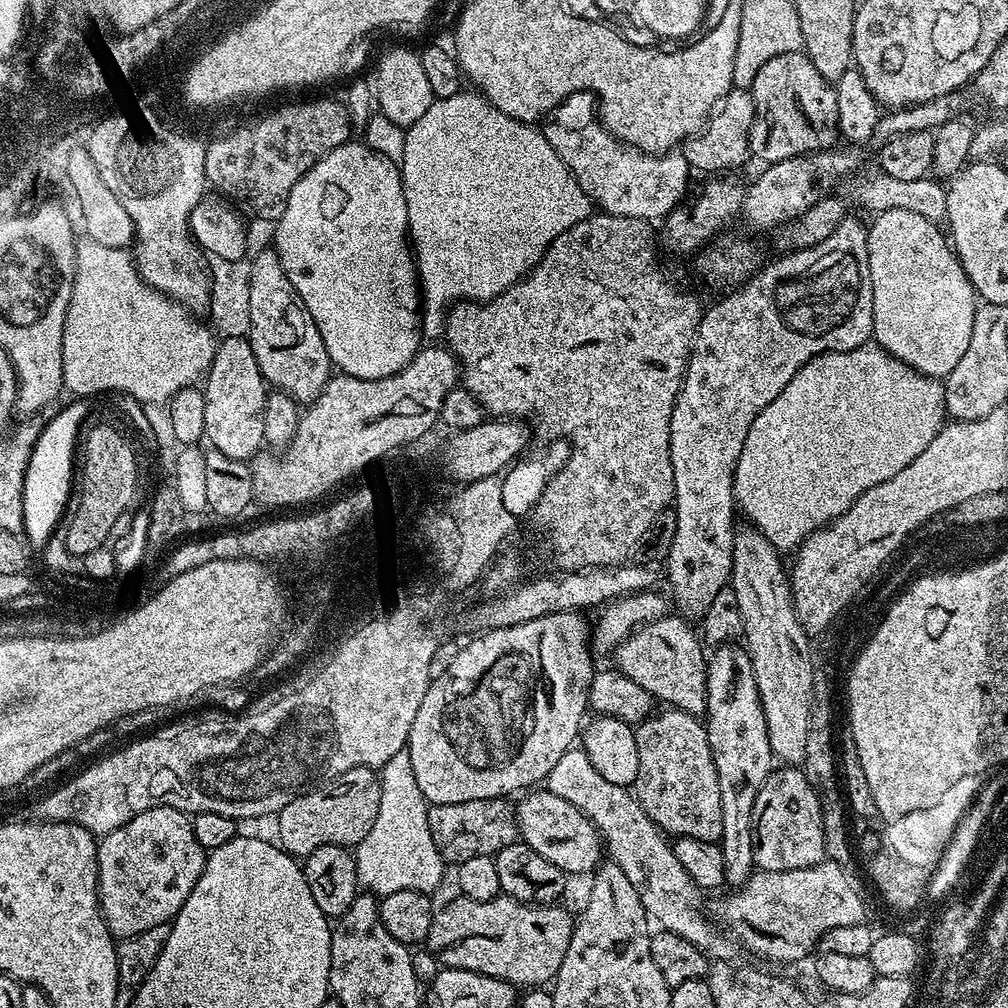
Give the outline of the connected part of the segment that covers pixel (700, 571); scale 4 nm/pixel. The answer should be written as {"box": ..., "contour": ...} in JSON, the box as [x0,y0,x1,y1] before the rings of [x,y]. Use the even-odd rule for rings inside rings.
{"box":[666,218,873,618],"contour":[[[859,218],[855,223],[847,223],[843,220],[840,231],[830,239],[832,240],[830,252],[840,252],[840,258],[838,258],[840,264],[834,264],[832,268],[826,266],[826,274],[820,274],[816,280],[806,278],[806,280],[798,280],[798,282],[778,284],[778,280],[768,280],[766,273],[760,270],[747,284],[741,285],[735,291],[729,291],[723,297],[725,300],[718,301],[709,312],[707,309],[700,317],[696,340],[692,343],[692,353],[688,359],[688,369],[684,375],[684,382],[680,385],[680,396],[676,399],[674,414],[670,418],[670,462],[674,462],[676,529],[674,530],[674,546],[670,546],[666,567],[668,567],[668,584],[672,587],[673,597],[671,596],[671,599],[674,604],[674,599],[676,599],[676,604],[680,607],[677,608],[679,615],[685,618],[693,618],[692,616],[703,618],[706,610],[710,610],[710,602],[714,602],[714,598],[718,598],[718,594],[723,588],[729,587],[732,579],[732,533],[734,531],[732,508],[734,512],[736,463],[742,454],[742,446],[746,442],[746,434],[750,430],[754,418],[758,418],[758,414],[762,414],[762,410],[766,410],[766,406],[770,406],[770,402],[774,402],[774,398],[778,398],[778,394],[782,394],[782,390],[786,390],[786,382],[790,382],[790,378],[794,378],[796,371],[806,362],[810,362],[824,352],[854,350],[873,339],[872,279],[870,278],[870,258],[868,257],[868,229],[865,221]]]}

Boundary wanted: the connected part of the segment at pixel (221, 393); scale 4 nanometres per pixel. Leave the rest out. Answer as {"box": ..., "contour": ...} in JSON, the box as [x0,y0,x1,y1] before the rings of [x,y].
{"box":[202,337,266,461],"contour":[[[223,337],[217,343],[214,358],[202,380],[202,391],[206,404],[204,434],[207,443],[211,447],[217,448],[222,454],[226,454],[226,458],[251,461],[261,451],[264,444],[266,381],[264,375],[258,370],[258,358],[254,358],[254,350],[250,350],[250,342],[245,337]]]}

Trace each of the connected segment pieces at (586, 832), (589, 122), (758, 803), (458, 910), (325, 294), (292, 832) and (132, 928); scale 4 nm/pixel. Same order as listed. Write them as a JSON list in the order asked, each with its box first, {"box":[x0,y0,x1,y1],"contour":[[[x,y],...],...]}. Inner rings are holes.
[{"box":[515,790,602,874],"contour":[[[540,790],[529,791],[523,797],[525,800],[515,805],[516,824],[520,828],[519,839],[528,844],[534,854],[542,854],[546,862],[554,862],[554,866],[566,874],[591,873],[601,863],[602,841],[590,818],[586,818],[578,806],[570,806],[566,798],[558,798],[558,794],[547,790],[536,791]]]},{"box":[542,92,690,222],"contour":[[[575,92],[570,94],[566,100],[562,100],[554,111],[543,121],[542,131],[544,137],[550,142],[550,146],[554,146],[554,150],[558,154],[558,158],[562,158],[564,165],[572,171],[576,177],[576,183],[582,186],[582,190],[588,195],[588,199],[599,211],[608,212],[612,216],[621,216],[622,218],[638,218],[639,220],[647,220],[649,222],[659,221],[661,218],[673,212],[674,209],[681,203],[680,200],[688,192],[688,172],[690,173],[690,165],[688,160],[679,151],[673,150],[667,154],[649,154],[642,152],[638,148],[632,147],[630,144],[623,144],[621,140],[616,139],[607,128],[604,127],[598,115],[598,100],[590,92]]]},{"box":[752,766,825,871],"contour":[[[780,766],[758,790],[752,815],[754,862],[759,871],[806,870],[825,860],[820,799],[806,774],[796,766]]]},{"box":[426,894,574,990],"contour":[[[503,894],[486,902],[471,900],[462,895],[457,895],[455,899],[441,908],[439,905],[433,911],[426,941],[427,951],[439,954],[438,959],[443,967],[470,970],[483,976],[504,980],[507,984],[519,986],[524,990],[547,985],[547,980],[548,983],[555,981],[562,966],[562,958],[566,958],[566,946],[570,946],[574,927],[573,913],[571,916],[566,909],[560,908],[559,903],[524,904]]]},{"box":[274,142,422,380],"contour":[[[349,142],[330,150],[330,154],[323,156],[313,168],[306,170],[302,178],[298,178],[298,182],[290,190],[286,210],[280,215],[280,219],[275,221],[274,228],[276,228],[274,247],[282,262],[282,270],[286,278],[290,278],[290,286],[294,286],[306,310],[310,310],[310,318],[314,318],[318,326],[318,334],[322,334],[322,342],[326,342],[326,354],[330,354],[333,365],[343,375],[363,380],[390,378],[401,372],[416,357],[422,347],[422,289],[418,283],[416,262],[410,247],[406,198],[398,164],[376,153],[364,142],[359,142],[359,144]]]},{"box":[275,768,379,858],"contour":[[[371,768],[350,769],[310,792],[295,796],[275,817],[275,839],[289,856],[297,858],[307,858],[315,848],[327,844],[355,846],[370,834],[370,826],[378,818],[379,801],[379,775]]]},{"box":[96,808,206,941],"contour":[[[173,808],[146,810],[130,823],[118,826],[118,830],[103,837],[96,849],[100,913],[112,937],[122,941],[134,934],[142,934],[142,930],[172,921],[186,898],[190,898],[190,890],[194,890],[202,874],[205,859],[206,849],[194,838],[191,819]]]}]

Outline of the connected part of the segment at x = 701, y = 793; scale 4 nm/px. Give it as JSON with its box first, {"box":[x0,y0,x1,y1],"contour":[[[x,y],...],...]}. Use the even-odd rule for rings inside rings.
{"box":[634,708,722,841],"contour":[[[679,708],[660,711],[634,728],[638,750],[635,798],[660,831],[669,837],[693,836],[699,840],[719,841],[722,790],[718,790],[718,770],[714,770],[707,727]]]}

